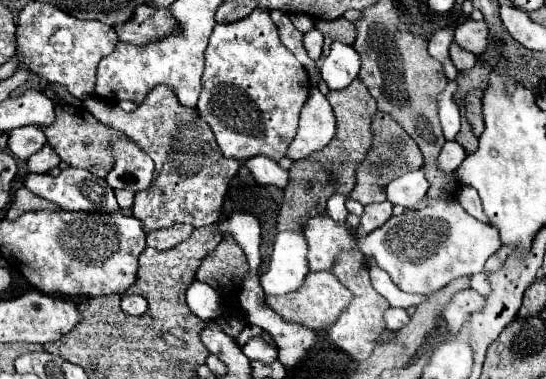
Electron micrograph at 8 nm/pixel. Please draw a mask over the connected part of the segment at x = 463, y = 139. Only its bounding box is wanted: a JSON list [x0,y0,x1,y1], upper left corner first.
[455,118,477,154]

